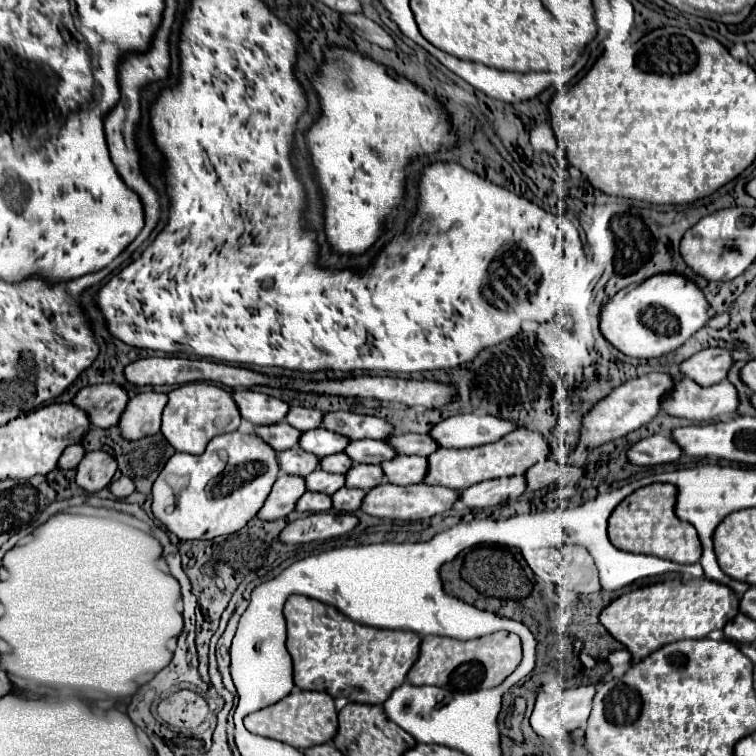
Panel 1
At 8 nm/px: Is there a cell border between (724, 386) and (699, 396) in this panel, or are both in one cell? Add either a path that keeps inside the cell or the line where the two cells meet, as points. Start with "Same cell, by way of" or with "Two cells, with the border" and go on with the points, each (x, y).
Same cell, by way of (712, 395)

